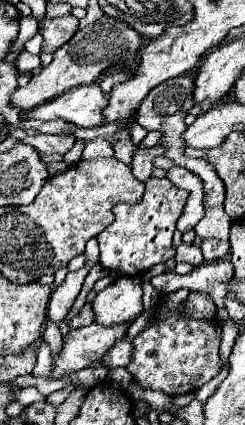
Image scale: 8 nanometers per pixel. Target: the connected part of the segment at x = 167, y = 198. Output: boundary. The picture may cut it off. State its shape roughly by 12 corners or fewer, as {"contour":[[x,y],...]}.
{"contour":[[150,177],[98,235],[100,265],[140,277],[172,259],[188,191]]}

